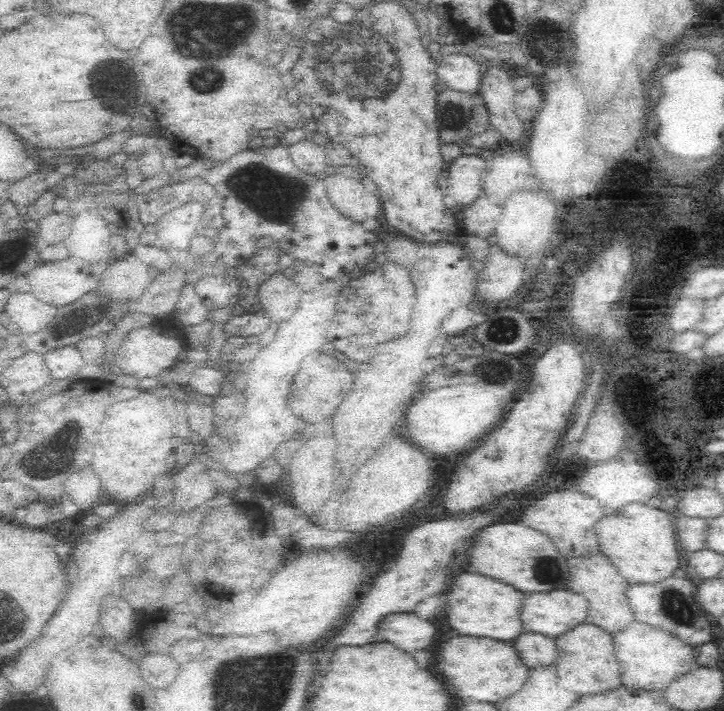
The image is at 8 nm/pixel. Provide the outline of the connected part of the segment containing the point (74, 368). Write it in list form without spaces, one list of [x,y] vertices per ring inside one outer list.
[[[76,345],[61,346],[47,352],[45,361],[53,374],[53,378],[60,380],[81,374],[86,363]]]

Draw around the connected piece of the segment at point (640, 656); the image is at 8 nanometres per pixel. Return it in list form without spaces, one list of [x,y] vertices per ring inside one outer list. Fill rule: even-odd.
[[[632,620],[624,630],[616,632],[612,636],[614,656],[618,660],[620,680],[624,686],[634,686],[642,690],[660,690],[668,686],[674,678],[678,678],[682,672],[688,672],[694,664],[692,648],[678,638],[666,634],[660,628],[652,628],[644,622]]]

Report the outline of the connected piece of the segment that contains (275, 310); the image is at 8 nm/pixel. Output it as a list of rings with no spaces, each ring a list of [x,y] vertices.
[[[274,271],[264,282],[257,292],[259,302],[269,316],[287,318],[294,313],[294,296],[298,296],[298,288],[290,284],[290,280],[282,280],[282,272]]]

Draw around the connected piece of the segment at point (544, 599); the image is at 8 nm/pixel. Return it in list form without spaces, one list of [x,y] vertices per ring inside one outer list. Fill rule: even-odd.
[[[568,590],[528,594],[522,602],[520,622],[524,632],[558,636],[586,620],[586,599]]]

